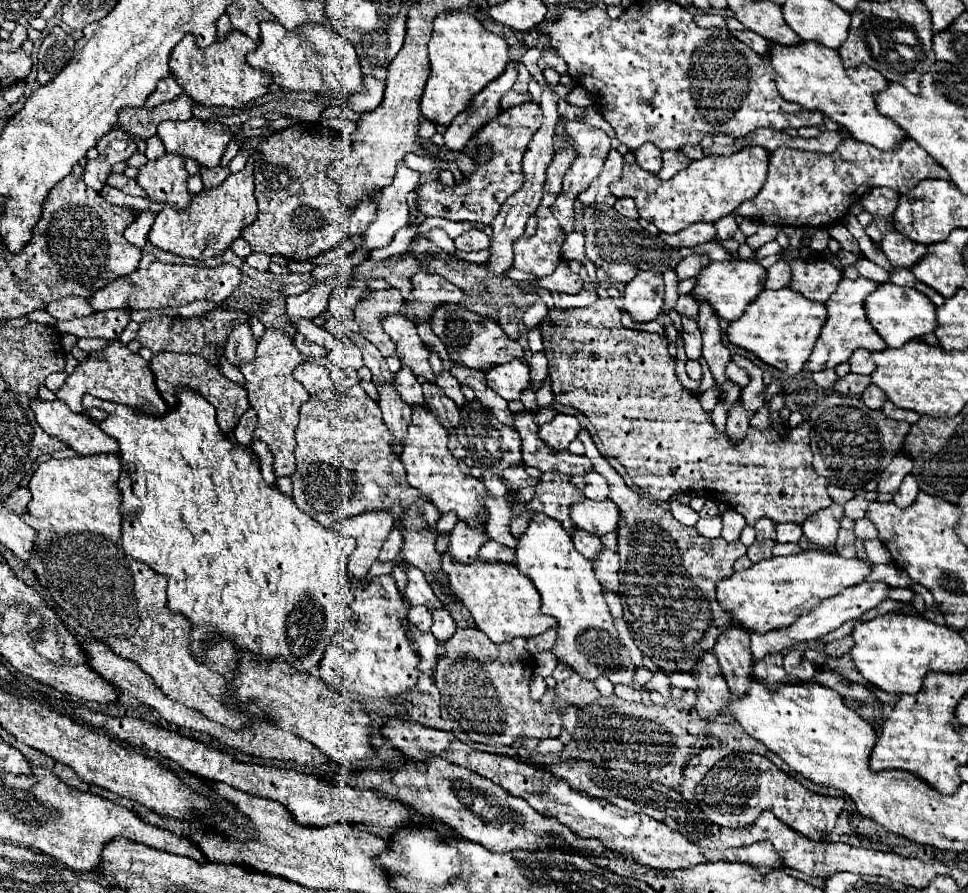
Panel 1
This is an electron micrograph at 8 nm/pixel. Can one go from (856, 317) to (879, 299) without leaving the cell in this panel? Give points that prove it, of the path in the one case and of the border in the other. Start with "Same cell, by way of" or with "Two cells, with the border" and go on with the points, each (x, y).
Two cells, with the border (882, 284), (867, 297), (864, 308), (867, 312), (868, 322), (871, 322), (875, 331), (883, 337), (884, 342), (888, 346)

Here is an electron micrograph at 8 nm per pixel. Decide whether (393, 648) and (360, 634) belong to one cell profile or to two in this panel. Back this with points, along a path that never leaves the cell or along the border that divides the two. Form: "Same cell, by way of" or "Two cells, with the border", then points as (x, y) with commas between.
Same cell, by way of (377, 645)

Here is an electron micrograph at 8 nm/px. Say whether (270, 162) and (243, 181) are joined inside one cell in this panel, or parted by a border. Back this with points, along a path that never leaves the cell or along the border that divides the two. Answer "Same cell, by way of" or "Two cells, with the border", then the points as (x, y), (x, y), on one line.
Two cells, with the border (241, 236), (243, 227), (255, 222), (259, 210), (257, 198), (254, 194), (254, 168), (261, 154), (260, 152), (254, 152), (253, 155), (250, 155)

